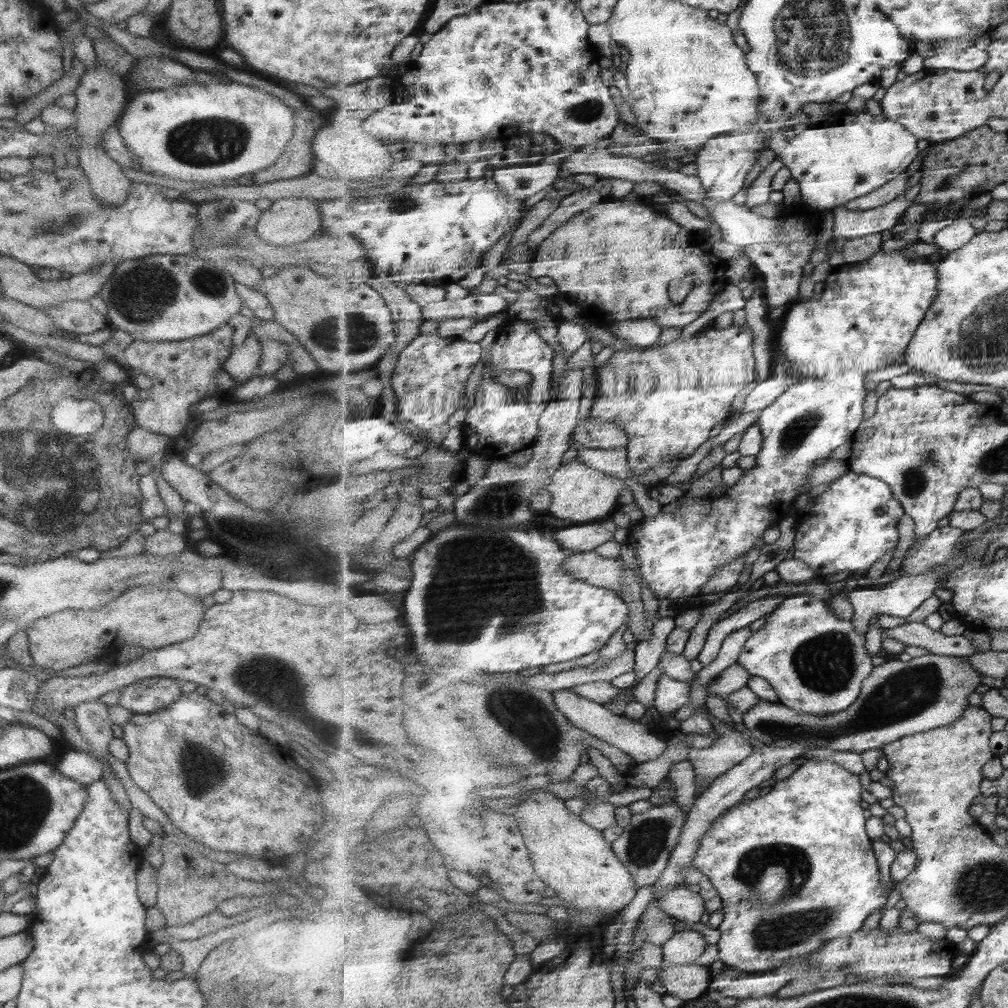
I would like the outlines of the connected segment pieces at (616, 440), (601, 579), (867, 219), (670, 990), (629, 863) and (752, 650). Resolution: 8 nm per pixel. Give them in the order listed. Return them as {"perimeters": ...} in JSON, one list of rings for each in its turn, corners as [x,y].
{"perimeters":[[[[592,407],[585,421],[579,423],[573,431],[573,442],[581,444],[585,448],[600,448],[603,450],[628,447],[630,440],[627,433],[618,424],[597,419],[591,409]]],[[[594,551],[586,553],[572,553],[567,560],[565,566],[571,575],[587,581],[591,586],[599,588],[607,588],[613,590],[619,596],[623,597],[623,565],[617,558],[604,558]]],[[[898,197],[893,202],[888,202],[884,206],[873,208],[872,210],[850,210],[840,208],[837,212],[837,222],[835,223],[835,240],[838,238],[861,238],[868,234],[877,234],[888,230],[891,232],[898,226],[901,216],[915,204],[914,198],[911,201],[904,197]]],[[[663,960],[658,979],[666,988],[666,993],[681,999],[682,1002],[695,1002],[707,994],[713,975],[709,967],[698,963],[675,965]]],[[[677,803],[665,804],[662,807],[651,806],[646,811],[635,813],[631,822],[623,828],[621,836],[612,844],[617,858],[629,868],[637,890],[643,886],[654,886],[669,866],[669,858],[673,850],[678,848],[681,839],[681,830],[687,822],[688,812]]],[[[795,594],[783,600],[761,628],[752,633],[738,662],[752,675],[766,678],[777,692],[781,704],[801,714],[830,716],[852,707],[861,695],[865,680],[875,670],[875,656],[869,656],[865,642],[865,633],[861,635],[855,631],[854,621],[837,618],[823,599],[810,594]]]]}

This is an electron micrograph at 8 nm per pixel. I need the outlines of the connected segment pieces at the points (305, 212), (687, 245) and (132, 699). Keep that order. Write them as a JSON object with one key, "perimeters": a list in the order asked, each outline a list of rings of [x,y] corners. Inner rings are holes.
{"perimeters":[[[[279,198],[262,212],[254,230],[270,246],[290,246],[315,236],[321,216],[314,199]]],[[[608,199],[602,201],[599,205],[596,205],[594,208],[588,209],[587,211],[581,212],[578,216],[569,220],[564,226],[561,226],[548,240],[545,240],[543,244],[538,247],[536,252],[536,258],[533,260],[531,266],[531,277],[533,279],[541,277],[549,277],[552,279],[559,289],[561,294],[565,294],[568,298],[571,298],[572,302],[575,302],[577,298],[577,292],[579,292],[579,305],[589,304],[593,306],[599,306],[599,309],[603,308],[604,312],[607,312],[611,318],[611,325],[617,326],[625,320],[631,320],[631,318],[655,318],[657,324],[661,324],[663,328],[682,328],[689,326],[691,322],[695,322],[701,314],[705,314],[713,302],[715,295],[724,289],[727,289],[729,282],[727,282],[727,261],[725,259],[720,259],[717,256],[714,256],[712,252],[707,252],[701,248],[698,244],[699,233],[691,232],[686,230],[683,226],[674,222],[670,217],[663,215],[657,210],[653,210],[651,206],[647,206],[647,201],[637,201],[635,203],[625,203],[623,199]],[[691,276],[694,280],[694,288],[691,290],[691,293],[687,295],[685,302],[681,304],[675,304],[669,296],[669,286],[673,280],[680,280],[681,278],[686,278]]],[[[141,679],[120,690],[117,705],[132,714],[150,714],[167,708],[182,696],[175,679]]]]}

